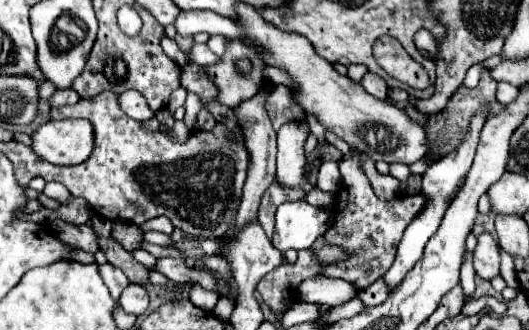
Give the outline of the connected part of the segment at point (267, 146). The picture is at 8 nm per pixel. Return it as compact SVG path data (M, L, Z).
M269 88L257 92L257 96L253 96L251 100L247 100L247 102L243 102L243 104L239 104L235 108L237 118L243 120L243 126L245 126L245 134L247 134L245 146L247 146L247 152L251 156L251 168L247 172L247 182L243 186L243 198L241 198L239 214L237 214L237 224L235 224L233 230L241 228L243 224L249 224L251 220L257 218L257 208L259 208L261 196L271 186L271 182L275 180L275 154L277 154L277 146L275 146L275 130L273 130L273 126L269 122L269 116L265 112L265 98L267 98L267 94L269 94Z

